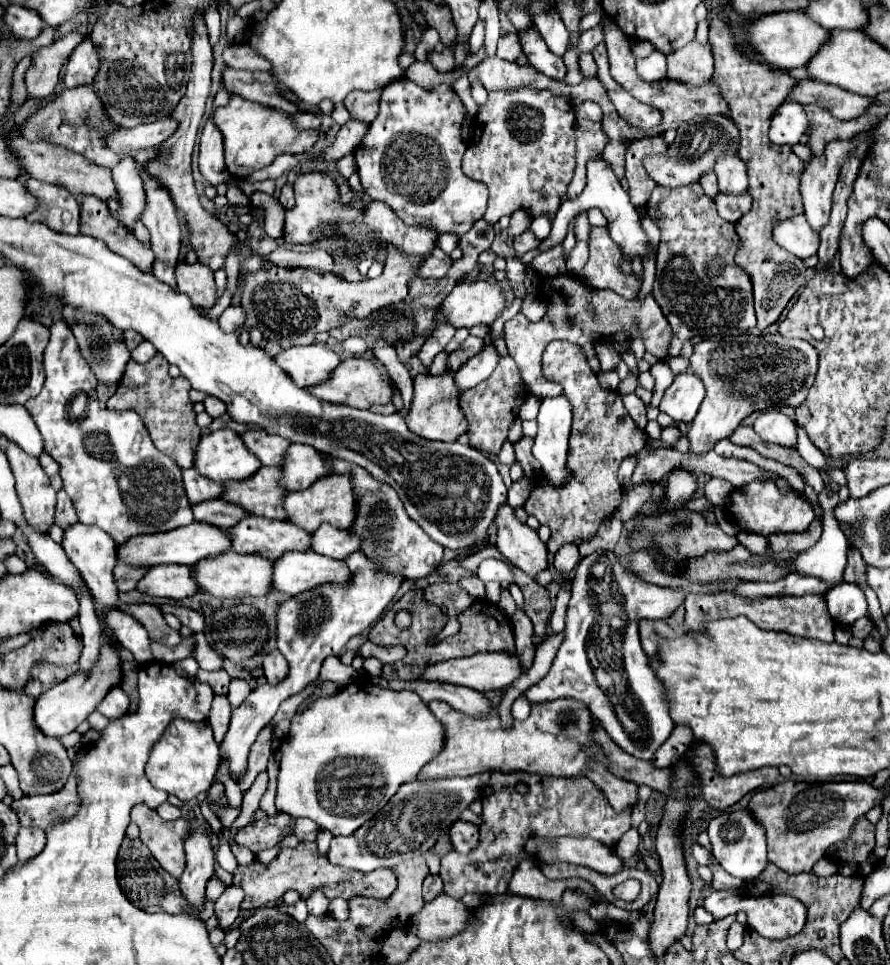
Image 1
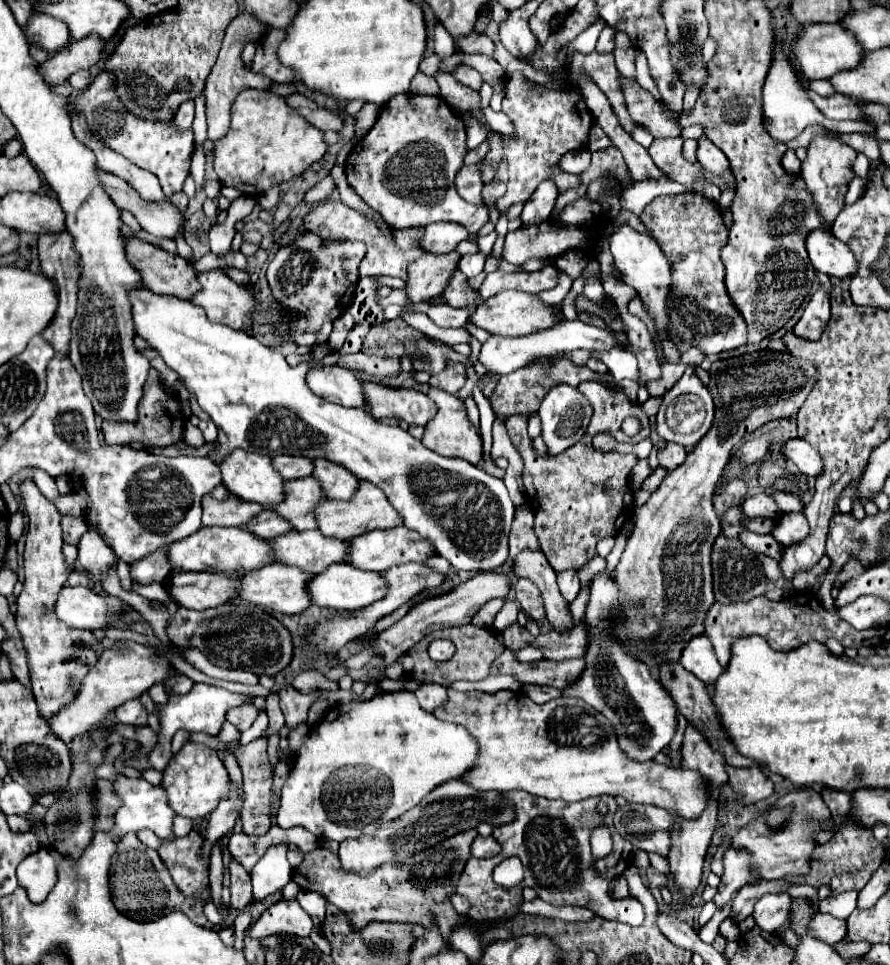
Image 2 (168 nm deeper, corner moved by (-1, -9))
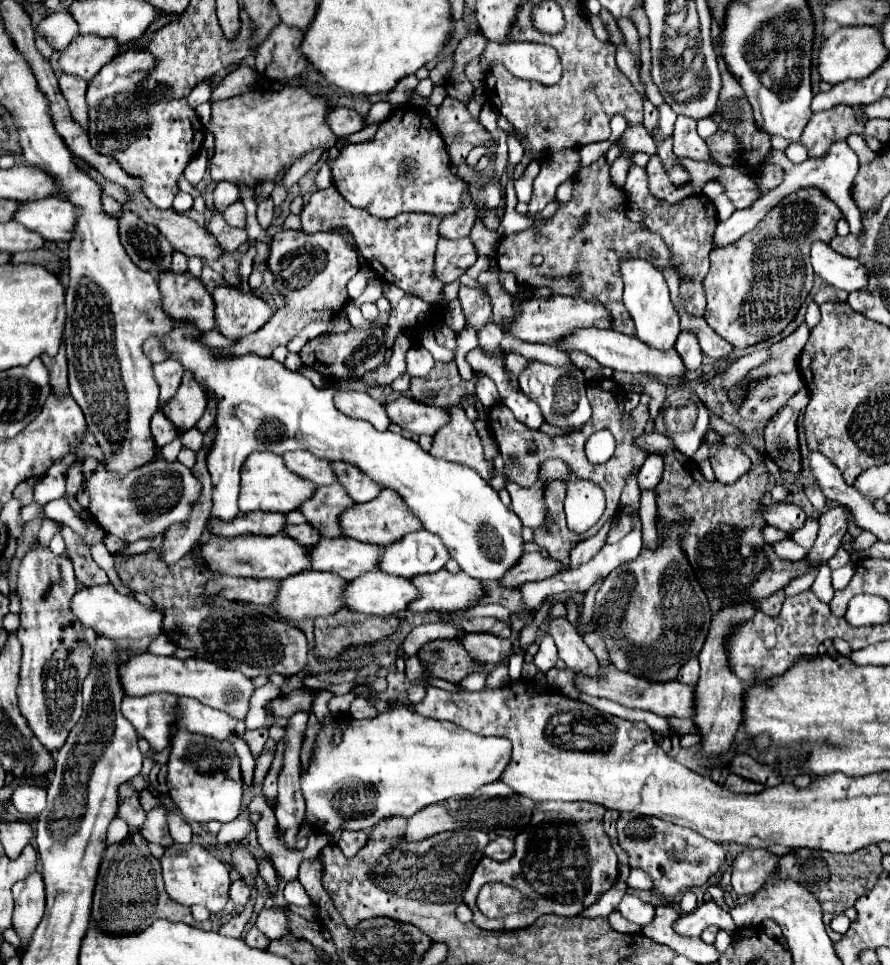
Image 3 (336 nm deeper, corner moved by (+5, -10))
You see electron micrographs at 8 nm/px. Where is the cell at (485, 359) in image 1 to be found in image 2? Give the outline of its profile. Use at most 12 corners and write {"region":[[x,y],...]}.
{"region":[[562,321],[524,337],[490,337],[480,351],[502,377],[540,355],[610,351],[612,333]]}

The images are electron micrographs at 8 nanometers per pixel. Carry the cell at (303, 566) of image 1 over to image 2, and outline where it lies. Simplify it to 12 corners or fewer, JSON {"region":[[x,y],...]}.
{"region":[[332,563],[308,581],[318,607],[354,611],[386,595],[378,573]]}

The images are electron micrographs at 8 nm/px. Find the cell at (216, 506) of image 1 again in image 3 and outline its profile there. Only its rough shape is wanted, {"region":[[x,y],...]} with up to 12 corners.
{"region":[[286,514],[292,520],[288,536],[304,546],[320,542],[322,534],[300,514]]}

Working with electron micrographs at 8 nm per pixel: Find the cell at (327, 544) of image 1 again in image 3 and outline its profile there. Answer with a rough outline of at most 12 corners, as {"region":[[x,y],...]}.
{"region":[[428,530],[384,546],[380,570],[414,578],[442,570],[450,554]]}

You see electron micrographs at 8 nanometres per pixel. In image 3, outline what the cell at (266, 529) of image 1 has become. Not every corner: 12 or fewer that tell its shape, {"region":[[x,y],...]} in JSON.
{"region":[[324,538],[310,548],[316,570],[346,580],[378,570],[382,546]]}

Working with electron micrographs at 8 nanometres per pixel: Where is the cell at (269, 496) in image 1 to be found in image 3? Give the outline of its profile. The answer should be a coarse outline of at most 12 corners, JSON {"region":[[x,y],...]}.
{"region":[[336,482],[318,486],[300,512],[324,538],[342,538],[354,500]]}

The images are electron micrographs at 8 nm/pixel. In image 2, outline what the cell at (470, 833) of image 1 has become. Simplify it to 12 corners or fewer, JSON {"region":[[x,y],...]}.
{"region":[[478,835],[470,847],[472,857],[494,857],[500,851],[492,837]]}

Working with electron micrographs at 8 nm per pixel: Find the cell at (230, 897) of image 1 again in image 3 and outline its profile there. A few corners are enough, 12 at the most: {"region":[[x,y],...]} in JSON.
{"region":[[244,880],[230,886],[230,900],[246,906],[250,900],[250,888]]}

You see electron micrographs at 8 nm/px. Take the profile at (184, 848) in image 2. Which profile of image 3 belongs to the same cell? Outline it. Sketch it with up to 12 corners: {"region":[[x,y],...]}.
{"region":[[196,842],[160,862],[166,892],[184,906],[224,910],[226,866]]}

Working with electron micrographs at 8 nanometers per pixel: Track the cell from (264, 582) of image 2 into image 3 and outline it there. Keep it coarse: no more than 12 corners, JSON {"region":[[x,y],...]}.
{"region":[[302,572],[280,582],[274,606],[286,622],[344,608],[348,580]]}

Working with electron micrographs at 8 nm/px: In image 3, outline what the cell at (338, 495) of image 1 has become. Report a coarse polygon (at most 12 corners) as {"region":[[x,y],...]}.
{"region":[[386,488],[340,516],[344,536],[386,546],[422,522]]}

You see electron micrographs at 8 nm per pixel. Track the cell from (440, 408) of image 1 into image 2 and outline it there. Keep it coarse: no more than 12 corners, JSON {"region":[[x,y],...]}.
{"region":[[430,387],[436,415],[422,443],[438,455],[482,459],[464,401]]}

